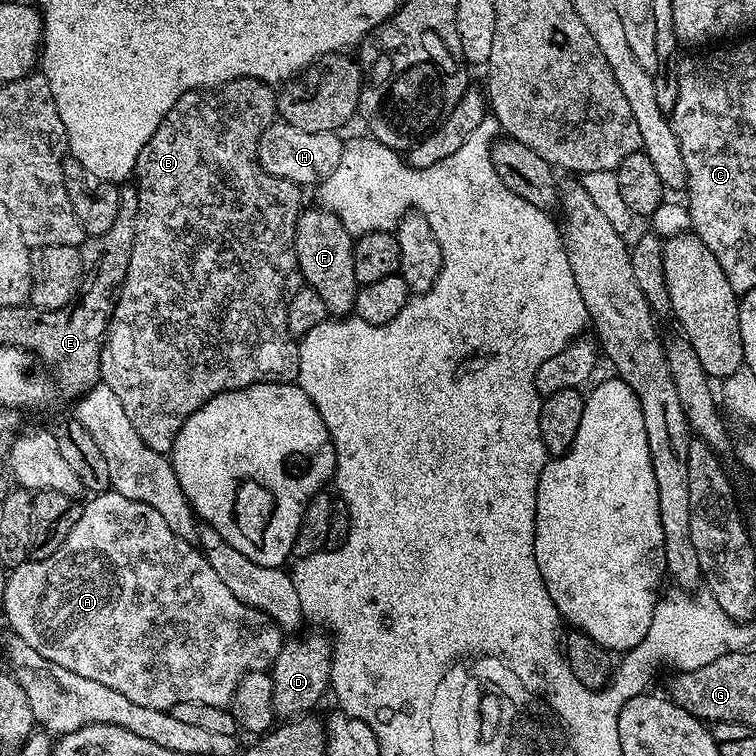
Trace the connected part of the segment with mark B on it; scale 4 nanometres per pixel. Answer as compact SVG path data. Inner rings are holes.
M247 76L231 80L218 88L197 90L182 94L174 106L162 118L142 152L138 154L134 173L134 187L138 194L138 214L136 215L136 237L130 254L130 266L126 270L120 299L108 321L104 346L100 349L100 380L122 402L122 410L138 430L138 438L150 446L150 450L171 453L172 443L182 430L186 418L194 414L210 398L223 392L233 392L239 388L249 388L251 384L291 384L300 374L300 346L297 337L288 331L288 305L284 297L283 283L296 266L296 227L302 211L300 204L301 185L289 180L263 178L256 180L258 173L258 146L265 130L277 119L277 89L267 80L255 80Z

